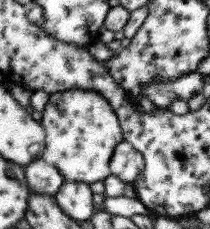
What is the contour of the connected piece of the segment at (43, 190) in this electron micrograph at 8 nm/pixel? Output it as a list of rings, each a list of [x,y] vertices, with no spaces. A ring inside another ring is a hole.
[[[41,157],[33,159],[23,167],[25,181],[30,192],[53,196],[63,182],[63,177]]]

